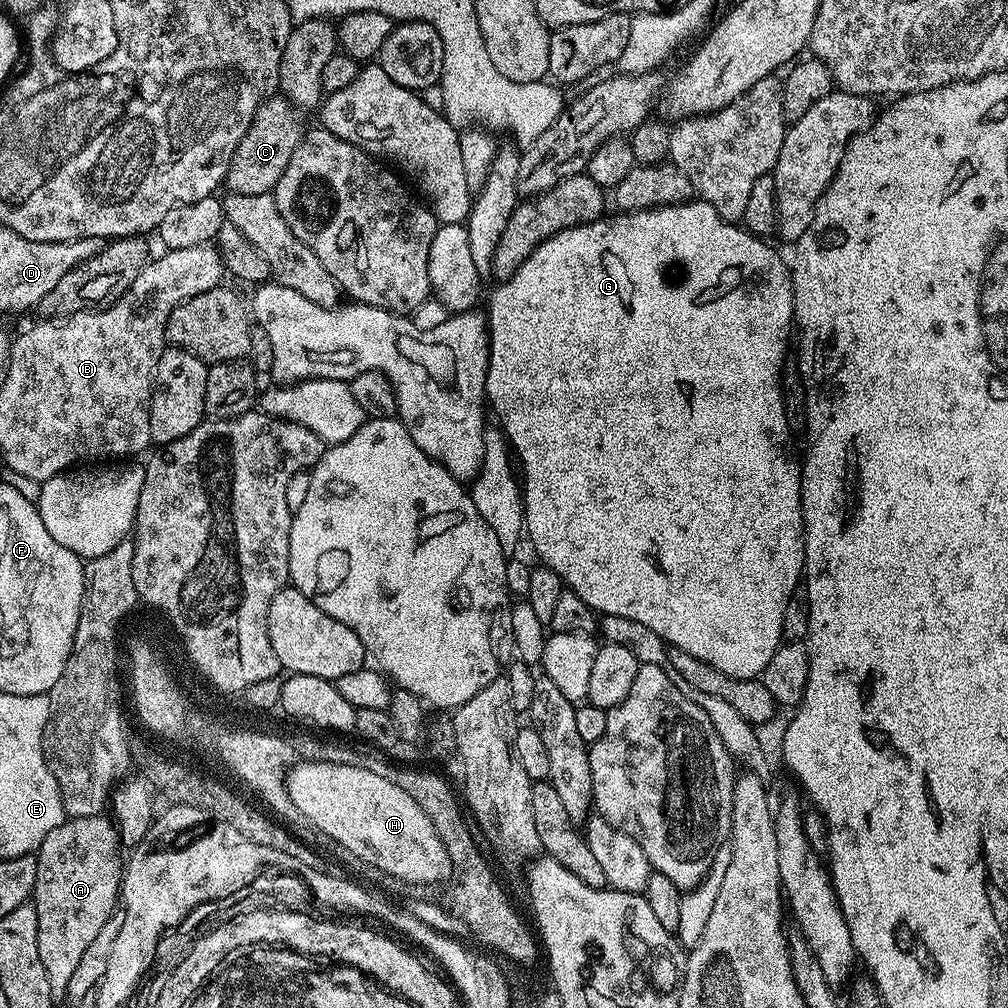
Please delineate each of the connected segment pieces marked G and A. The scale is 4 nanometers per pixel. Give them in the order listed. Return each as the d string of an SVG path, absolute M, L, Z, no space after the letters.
M693 198L687 204L671 204L661 208L644 208L640 212L620 212L611 216L605 214L599 220L590 224L579 224L573 228L562 230L546 242L542 242L518 266L518 270L506 282L508 288L508 364L489 363L488 381L484 387L486 404L489 409L496 411L495 423L504 434L509 449L518 461L522 474L522 495L524 497L524 526L526 540L532 543L536 556L541 565L564 581L567 591L578 594L582 602L591 608L593 613L603 616L617 616L633 622L640 622L649 627L664 640L665 645L682 650L686 654L694 654L706 666L714 666L730 678L738 680L755 680L763 677L770 658L779 650L782 643L782 622L786 611L787 600L801 583L804 570L804 515L800 501L800 469L801 465L792 457L793 433L788 427L788 415L784 409L784 390L782 377L786 357L784 351L788 348L788 331L794 328L794 309L792 307L792 273L786 260L783 260L767 239L754 236L747 228L739 223L724 220L714 206L704 200Z
M101 814L92 817L65 819L64 823L58 825L54 830L50 830L50 834L46 834L42 846L37 848L34 853L38 862L38 878L34 882L31 903L35 904L38 910L38 955L42 957L42 966L46 966L46 979L50 981L50 994L53 1001L60 1002L60 1000L63 1001L67 997L70 977L74 975L74 970L82 959L82 954L86 954L86 949L89 948L90 942L94 942L94 938L106 923L106 918L110 918L110 914L117 911L118 901L121 899L120 886L122 883L122 856L120 860L120 852L122 853L122 845L119 831L115 823L107 815Z

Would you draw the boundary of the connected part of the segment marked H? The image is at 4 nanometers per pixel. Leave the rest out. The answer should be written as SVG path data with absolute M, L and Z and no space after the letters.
M297 762L291 765L286 772L290 802L294 802L294 806L298 806L301 816L306 817L311 827L318 827L323 833L334 837L346 851L356 855L363 863L371 864L380 874L391 876L393 881L397 882L400 878L408 880L436 880L436 876L444 876L444 872L448 872L448 856L444 856L444 848L440 848L438 832L436 832L433 822L427 817L422 807L418 806L418 803L410 798L408 788L405 785L395 784L394 781L396 780L391 775L362 770L358 766L342 766L341 764Z

